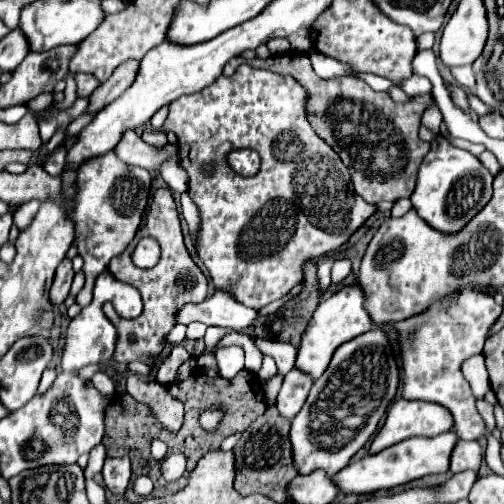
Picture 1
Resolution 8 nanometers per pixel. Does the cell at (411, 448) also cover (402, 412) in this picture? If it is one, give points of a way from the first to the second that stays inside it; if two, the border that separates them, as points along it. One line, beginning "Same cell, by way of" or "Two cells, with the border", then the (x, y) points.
Two cells, with the border (365, 453), (375, 455), (396, 443), (400, 443), (400, 441), (404, 441), (404, 439), (419, 436), (430, 438), (449, 432)

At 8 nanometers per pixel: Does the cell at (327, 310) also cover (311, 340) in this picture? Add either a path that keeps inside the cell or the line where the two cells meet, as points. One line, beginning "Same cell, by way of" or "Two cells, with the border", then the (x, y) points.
Same cell, by way of (322, 325)

